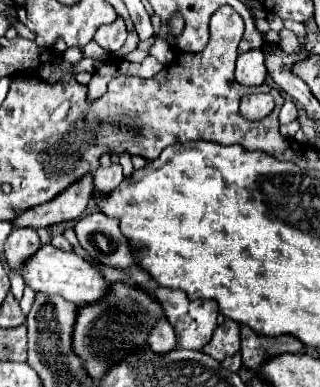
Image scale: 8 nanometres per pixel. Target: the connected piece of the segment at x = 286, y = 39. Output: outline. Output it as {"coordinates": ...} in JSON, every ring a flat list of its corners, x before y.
{"coordinates":[[286,28,280,30,280,48,284,52,288,52,288,54,300,52,300,44,298,44,298,40,296,40,296,36,294,36,292,30,286,30]]}

